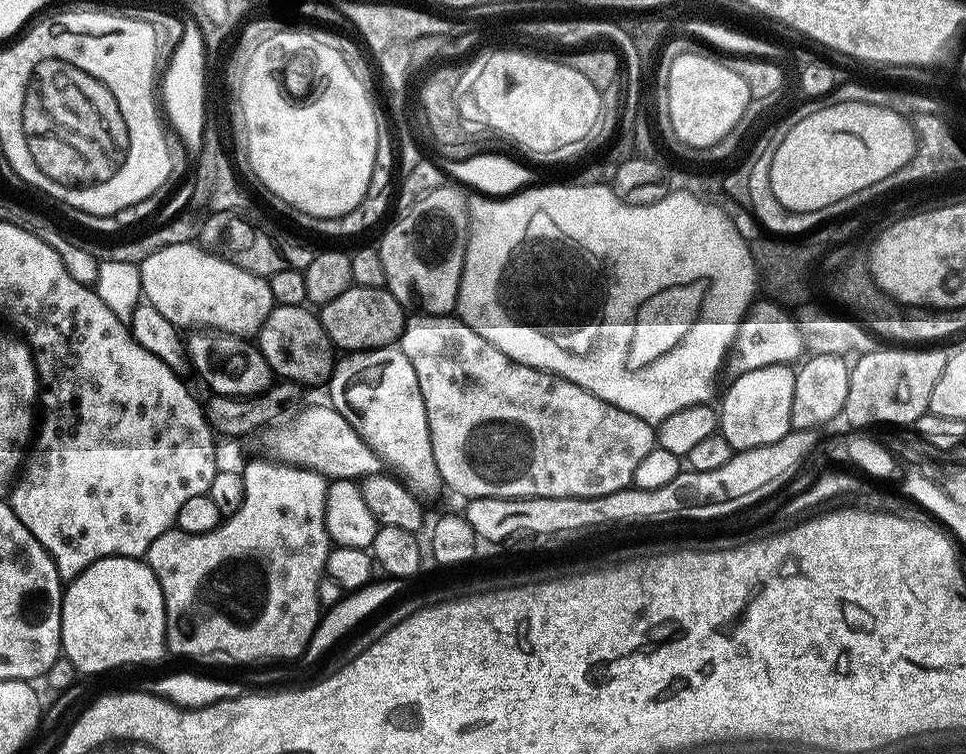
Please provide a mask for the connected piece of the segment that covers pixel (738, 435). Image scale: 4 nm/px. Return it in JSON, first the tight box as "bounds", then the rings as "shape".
{"bounds":[718,364,796,450],"shape":[[[771,364],[758,370],[750,370],[746,374],[735,377],[724,396],[724,405],[718,408],[718,432],[730,442],[734,450],[757,448],[778,442],[787,432],[793,431],[792,403],[794,402],[794,382],[796,368],[788,364]]]}

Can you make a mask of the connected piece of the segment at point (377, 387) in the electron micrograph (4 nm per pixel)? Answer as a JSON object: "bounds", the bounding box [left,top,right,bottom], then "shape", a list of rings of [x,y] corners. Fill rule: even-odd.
{"bounds":[326,346,445,498],"shape":[[[389,346],[387,348],[370,348],[353,352],[345,355],[345,360],[335,365],[332,370],[332,378],[327,381],[326,389],[328,388],[327,399],[330,401],[331,407],[338,410],[338,414],[342,414],[342,418],[346,418],[346,422],[350,422],[350,426],[354,426],[354,430],[366,442],[366,446],[370,446],[370,450],[374,450],[374,454],[378,454],[378,458],[394,473],[397,480],[400,480],[412,491],[413,495],[419,498],[426,498],[426,496],[436,496],[440,492],[440,488],[445,487],[443,477],[440,476],[438,462],[434,460],[434,450],[430,442],[430,430],[426,422],[426,406],[422,402],[422,394],[418,390],[418,378],[414,378],[414,366],[410,366],[410,362],[406,358],[406,354],[400,351],[399,347]]]}

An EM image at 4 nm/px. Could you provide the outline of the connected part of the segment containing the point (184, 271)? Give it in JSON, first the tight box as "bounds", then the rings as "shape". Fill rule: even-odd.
{"bounds":[138,242,274,338],"shape":[[[196,242],[166,246],[141,260],[138,269],[143,299],[180,330],[215,330],[248,338],[259,333],[274,307],[265,277],[250,274],[217,256],[209,256]]]}

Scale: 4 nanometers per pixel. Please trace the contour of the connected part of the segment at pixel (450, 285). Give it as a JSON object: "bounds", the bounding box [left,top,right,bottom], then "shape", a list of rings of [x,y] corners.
{"bounds":[378,186,468,316],"shape":[[[443,186],[435,189],[433,192],[428,192],[416,201],[408,212],[403,213],[398,219],[389,226],[384,232],[384,237],[378,241],[380,250],[380,257],[382,258],[382,270],[386,270],[386,287],[391,292],[401,306],[405,309],[415,310],[417,313],[425,316],[448,316],[456,312],[456,299],[460,297],[460,279],[462,278],[462,270],[464,269],[464,255],[466,254],[466,246],[468,245],[468,200],[465,193],[459,187],[450,188],[450,186]]]}

